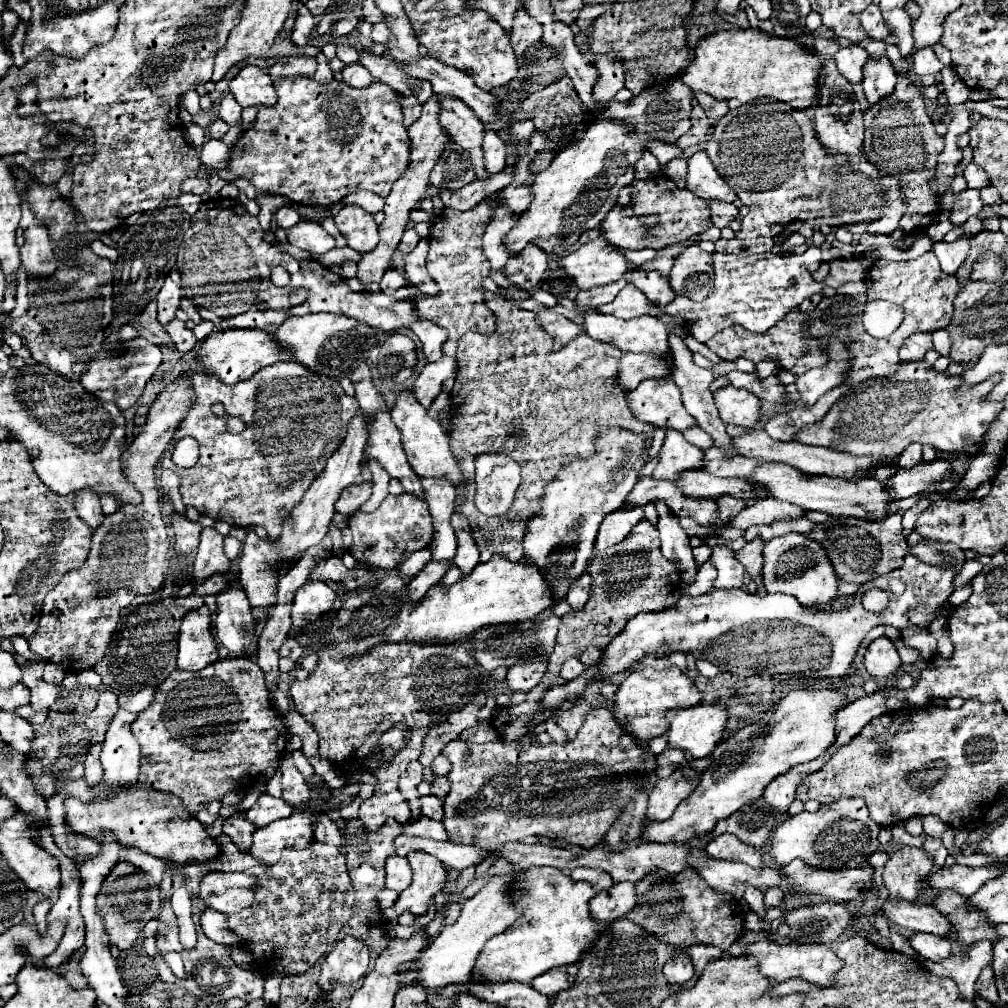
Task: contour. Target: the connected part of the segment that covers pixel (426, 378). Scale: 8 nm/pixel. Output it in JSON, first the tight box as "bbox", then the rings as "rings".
{"bbox":[412,358,456,410],"rings":[[[440,358],[438,362],[426,364],[420,376],[412,384],[412,396],[418,398],[418,402],[428,410],[430,404],[440,394],[440,388],[446,378],[454,378],[456,374],[456,360],[454,358]]]}

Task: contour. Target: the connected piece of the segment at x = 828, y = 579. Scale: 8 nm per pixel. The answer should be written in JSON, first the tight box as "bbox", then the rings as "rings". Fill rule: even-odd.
{"bbox":[762,532,838,606],"rings":[[[790,532],[778,538],[772,538],[764,544],[762,550],[762,584],[766,592],[782,592],[796,596],[802,606],[828,606],[838,594],[838,578],[834,574],[834,566],[828,562],[824,548],[820,542],[814,542],[802,534]]]}

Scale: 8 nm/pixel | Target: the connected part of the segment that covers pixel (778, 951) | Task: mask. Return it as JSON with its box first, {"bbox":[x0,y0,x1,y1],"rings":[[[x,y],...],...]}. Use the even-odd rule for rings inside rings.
{"bbox":[746,940,844,986],"rings":[[[760,940],[748,946],[746,956],[758,960],[760,972],[772,982],[784,982],[788,978],[802,978],[818,986],[834,986],[838,970],[844,966],[842,960],[826,944],[776,944],[770,940]]]}

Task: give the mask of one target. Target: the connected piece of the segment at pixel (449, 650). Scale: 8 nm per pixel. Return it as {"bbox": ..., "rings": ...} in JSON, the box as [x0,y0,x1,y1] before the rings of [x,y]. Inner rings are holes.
{"bbox":[290,642,482,830],"rings":[[[398,642],[398,644],[376,644],[370,648],[364,656],[342,660],[342,652],[336,646],[324,646],[320,650],[320,662],[318,668],[310,674],[306,682],[292,682],[290,696],[294,700],[294,708],[312,724],[312,728],[318,732],[320,738],[320,756],[328,758],[340,774],[362,770],[364,762],[368,762],[368,754],[372,754],[372,746],[376,746],[380,734],[388,730],[388,726],[394,726],[396,722],[404,722],[406,726],[412,726],[412,738],[408,738],[408,746],[396,754],[396,760],[392,760],[392,766],[380,766],[376,770],[376,790],[372,798],[368,798],[360,806],[360,818],[366,826],[366,830],[378,830],[388,818],[398,820],[400,824],[408,822],[408,802],[404,802],[400,790],[398,790],[398,778],[406,770],[406,766],[412,760],[418,760],[422,750],[422,738],[424,734],[444,718],[452,710],[460,710],[460,706],[466,706],[482,688],[480,676],[478,676],[478,664],[474,656],[470,654],[468,644],[454,642],[454,644],[436,644],[436,642]]]}

